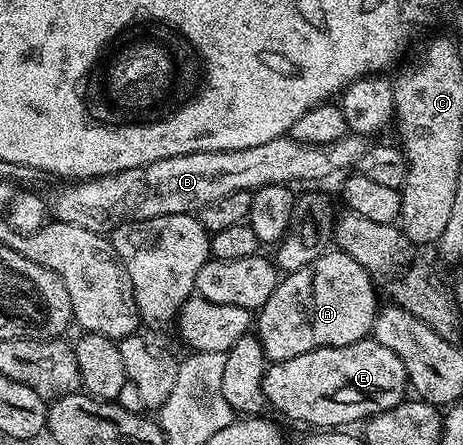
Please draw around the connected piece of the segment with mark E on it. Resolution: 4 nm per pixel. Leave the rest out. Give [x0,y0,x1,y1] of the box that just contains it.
[261,339,408,427]

